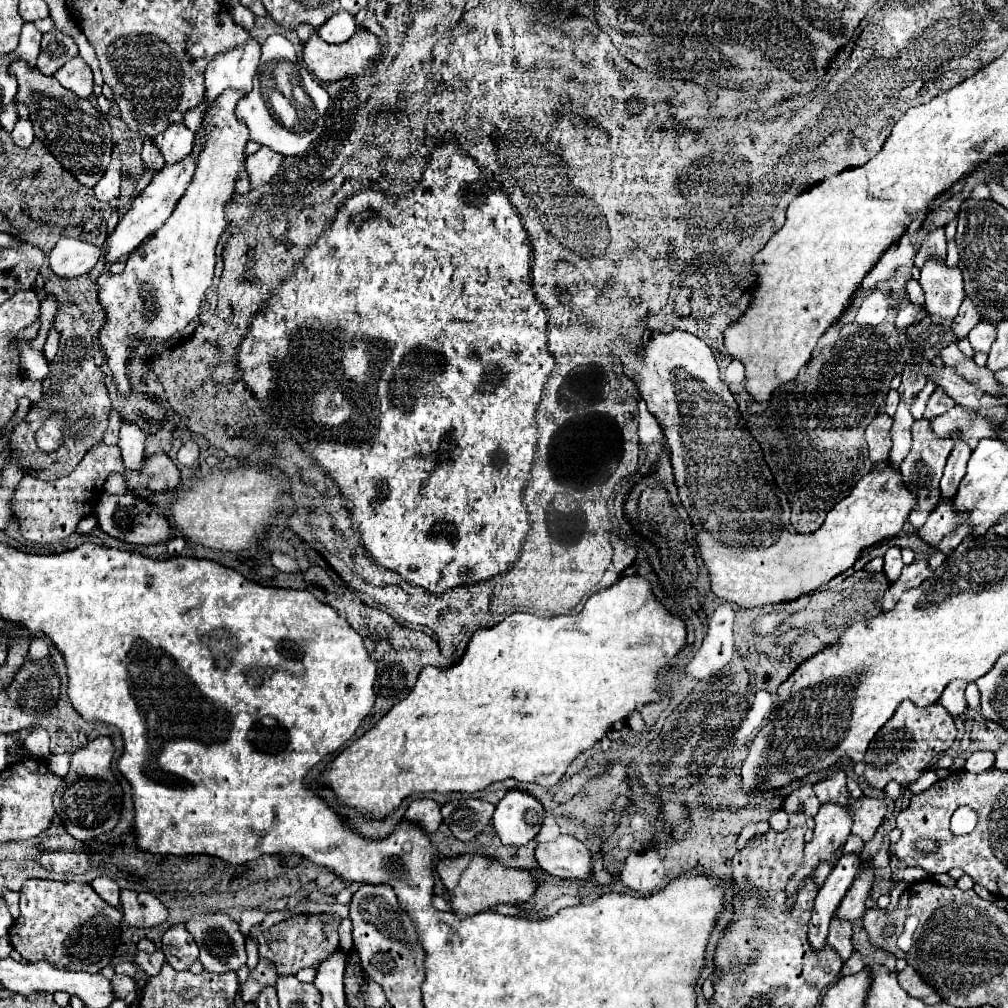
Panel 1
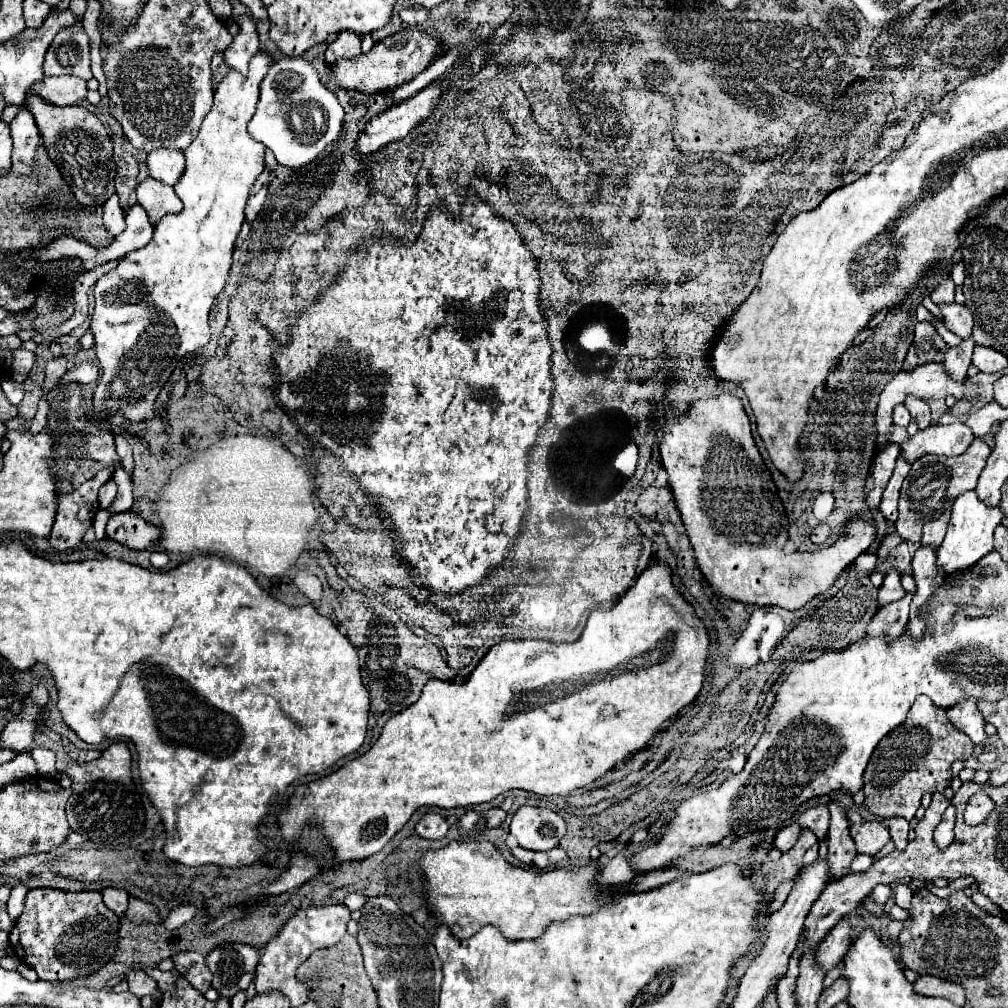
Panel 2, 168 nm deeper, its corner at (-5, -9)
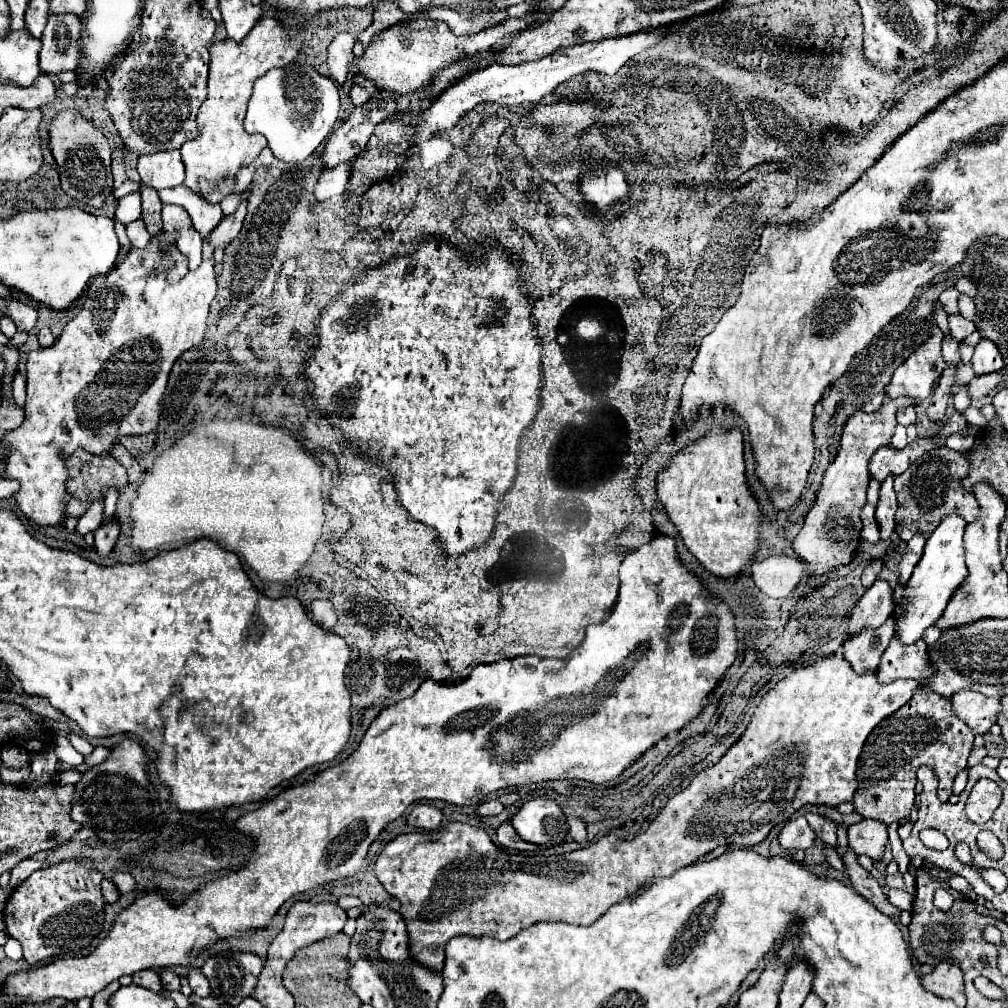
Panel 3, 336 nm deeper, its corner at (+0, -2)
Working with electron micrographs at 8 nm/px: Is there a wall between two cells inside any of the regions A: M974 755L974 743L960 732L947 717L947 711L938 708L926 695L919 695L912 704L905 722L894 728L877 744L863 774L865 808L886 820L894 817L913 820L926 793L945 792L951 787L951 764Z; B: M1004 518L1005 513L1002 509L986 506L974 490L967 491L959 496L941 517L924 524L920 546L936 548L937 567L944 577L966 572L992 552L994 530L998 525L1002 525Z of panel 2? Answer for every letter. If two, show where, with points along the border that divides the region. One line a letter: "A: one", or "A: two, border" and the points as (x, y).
A: one
B: two, border (952, 507), (944, 537), (940, 546), (936, 549)

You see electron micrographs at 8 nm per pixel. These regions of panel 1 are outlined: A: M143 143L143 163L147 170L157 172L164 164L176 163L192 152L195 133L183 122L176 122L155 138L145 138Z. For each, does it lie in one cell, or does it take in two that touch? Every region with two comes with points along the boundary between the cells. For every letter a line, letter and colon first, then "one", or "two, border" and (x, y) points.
A: two, border (154, 138), (153, 143), (158, 148), (165, 163)

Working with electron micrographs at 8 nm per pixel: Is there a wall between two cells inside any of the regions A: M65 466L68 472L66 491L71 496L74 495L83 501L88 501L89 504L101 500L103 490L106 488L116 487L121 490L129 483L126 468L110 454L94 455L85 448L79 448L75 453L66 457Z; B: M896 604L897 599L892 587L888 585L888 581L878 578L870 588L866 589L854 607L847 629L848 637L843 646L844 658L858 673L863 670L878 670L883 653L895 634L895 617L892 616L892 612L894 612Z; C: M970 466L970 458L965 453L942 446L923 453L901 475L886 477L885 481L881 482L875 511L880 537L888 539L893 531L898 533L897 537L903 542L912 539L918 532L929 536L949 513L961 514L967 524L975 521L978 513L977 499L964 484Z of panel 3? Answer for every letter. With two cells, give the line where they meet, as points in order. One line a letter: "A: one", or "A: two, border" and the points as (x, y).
A: one
B: two, border (891, 616), (876, 627), (862, 628), (848, 637)
C: two, border (895, 476), (893, 478), (893, 491), (897, 502), (897, 509), (894, 515), (895, 530)

